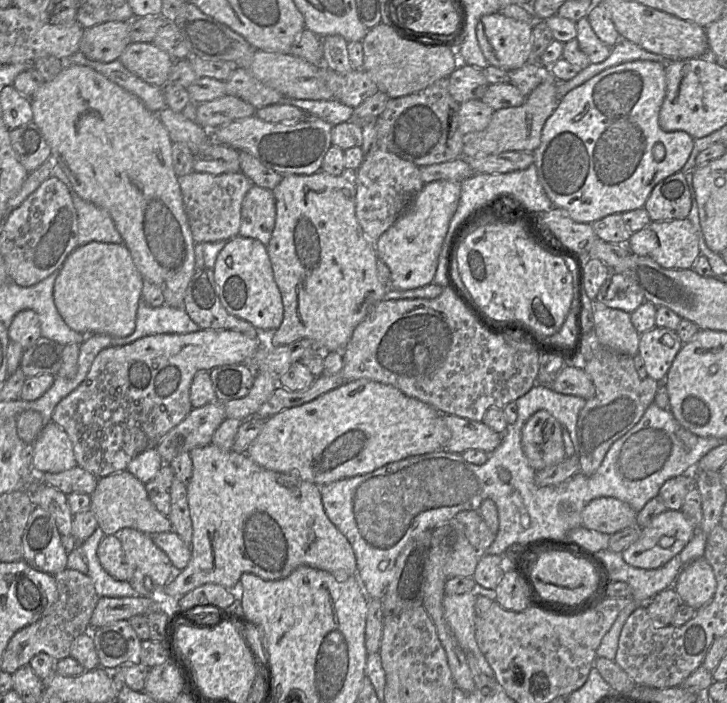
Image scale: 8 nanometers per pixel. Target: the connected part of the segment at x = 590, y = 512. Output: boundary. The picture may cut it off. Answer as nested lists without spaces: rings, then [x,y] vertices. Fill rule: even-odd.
[[[614,497],[591,500],[582,510],[582,526],[612,535],[634,526],[637,512],[626,502]]]

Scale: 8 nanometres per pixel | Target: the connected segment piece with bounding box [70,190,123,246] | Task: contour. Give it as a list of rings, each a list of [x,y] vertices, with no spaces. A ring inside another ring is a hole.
[[[71,190],[70,195],[78,218],[77,246],[92,241],[123,244],[121,235],[105,209],[83,200],[74,190]]]

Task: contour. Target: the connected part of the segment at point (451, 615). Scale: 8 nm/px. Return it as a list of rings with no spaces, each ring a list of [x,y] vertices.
[[[476,583],[469,593],[444,595],[442,601],[444,616],[464,652],[474,655],[479,669],[486,676],[495,677],[493,669],[476,642],[476,612],[474,605],[477,596],[485,596],[491,601],[495,601],[496,591],[486,589]]]

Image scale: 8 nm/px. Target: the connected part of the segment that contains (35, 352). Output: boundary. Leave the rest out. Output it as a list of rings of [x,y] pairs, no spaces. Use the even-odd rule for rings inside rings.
[[[41,336],[35,344],[23,351],[19,368],[26,377],[40,374],[57,375],[62,364],[63,347]]]

